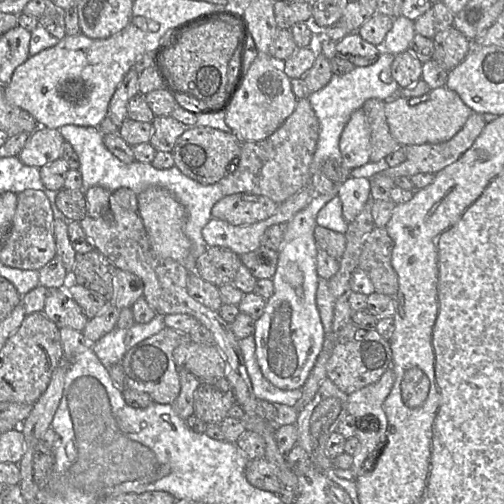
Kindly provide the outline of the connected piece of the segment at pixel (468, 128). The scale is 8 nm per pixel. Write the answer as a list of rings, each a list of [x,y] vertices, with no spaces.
[[[472,113],[461,130],[446,142],[402,146],[405,161],[396,167],[388,167],[382,173],[392,179],[419,173],[436,174],[456,162],[473,145],[485,126],[483,116]]]

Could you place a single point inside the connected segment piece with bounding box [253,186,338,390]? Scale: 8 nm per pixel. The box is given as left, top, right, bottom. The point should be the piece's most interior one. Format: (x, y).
(289, 336)

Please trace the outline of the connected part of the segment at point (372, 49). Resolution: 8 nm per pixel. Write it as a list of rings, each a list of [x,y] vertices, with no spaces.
[[[351,32],[336,42],[336,49],[339,56],[346,58],[356,67],[372,65],[381,53],[379,47],[361,38],[357,32]]]

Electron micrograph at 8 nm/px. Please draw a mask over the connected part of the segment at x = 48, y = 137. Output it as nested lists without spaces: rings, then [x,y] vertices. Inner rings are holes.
[[[39,126],[18,155],[27,166],[42,167],[62,157],[65,139],[58,129]]]

